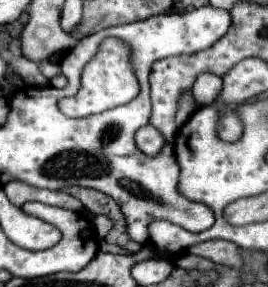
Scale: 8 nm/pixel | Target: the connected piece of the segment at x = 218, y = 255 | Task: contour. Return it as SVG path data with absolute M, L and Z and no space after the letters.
M222 239L202 241L202 243L188 247L188 253L198 255L198 257L206 257L206 259L220 263L220 265L226 265L226 267L242 267L238 247L232 245L230 241L222 241Z

